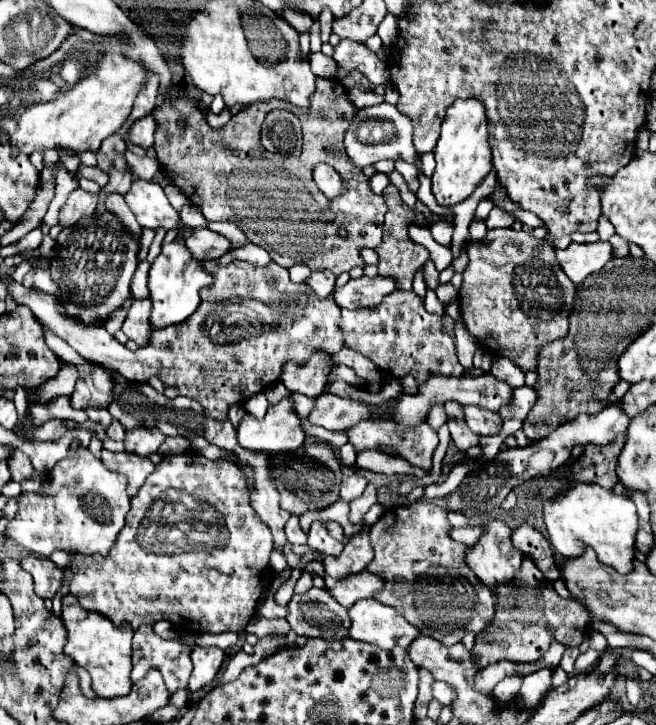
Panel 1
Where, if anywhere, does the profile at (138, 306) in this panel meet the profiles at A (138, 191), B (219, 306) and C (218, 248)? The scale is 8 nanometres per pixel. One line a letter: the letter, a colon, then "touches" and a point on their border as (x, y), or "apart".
A: apart
B: touches (148, 340)
C: apart

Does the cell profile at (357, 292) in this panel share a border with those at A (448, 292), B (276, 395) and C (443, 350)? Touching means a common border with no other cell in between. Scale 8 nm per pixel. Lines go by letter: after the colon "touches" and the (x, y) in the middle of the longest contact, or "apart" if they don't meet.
A: apart
B: apart
C: touches (369, 307)

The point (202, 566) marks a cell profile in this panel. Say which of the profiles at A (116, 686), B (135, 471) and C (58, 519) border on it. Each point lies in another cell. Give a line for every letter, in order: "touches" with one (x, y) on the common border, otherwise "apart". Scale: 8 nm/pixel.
A: touches (100, 613)
B: touches (144, 481)
C: touches (116, 539)

